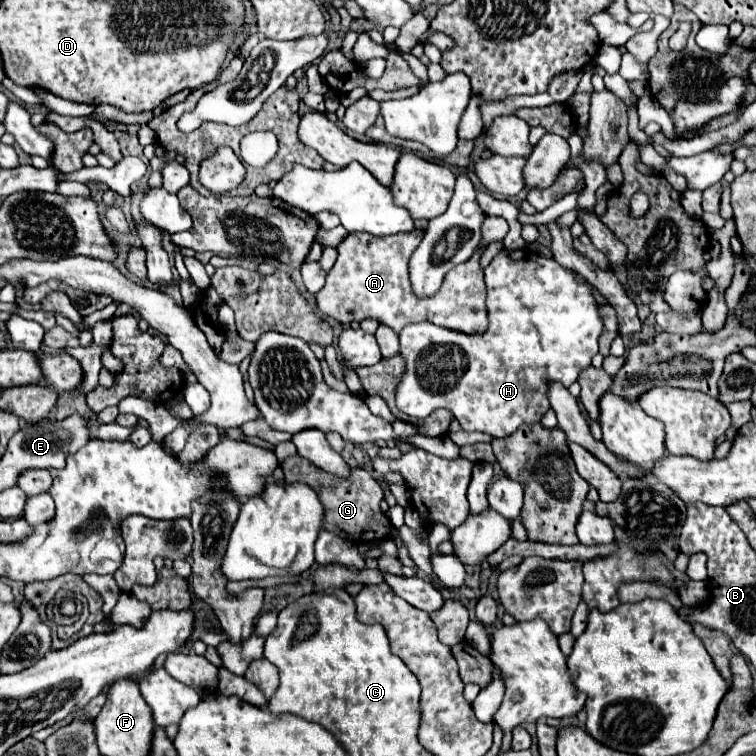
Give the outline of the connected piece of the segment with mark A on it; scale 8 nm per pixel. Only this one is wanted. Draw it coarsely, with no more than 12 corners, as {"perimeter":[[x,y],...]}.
{"perimeter":[[422,231],[350,233],[316,295],[340,323],[488,328],[480,255],[412,291]]}

